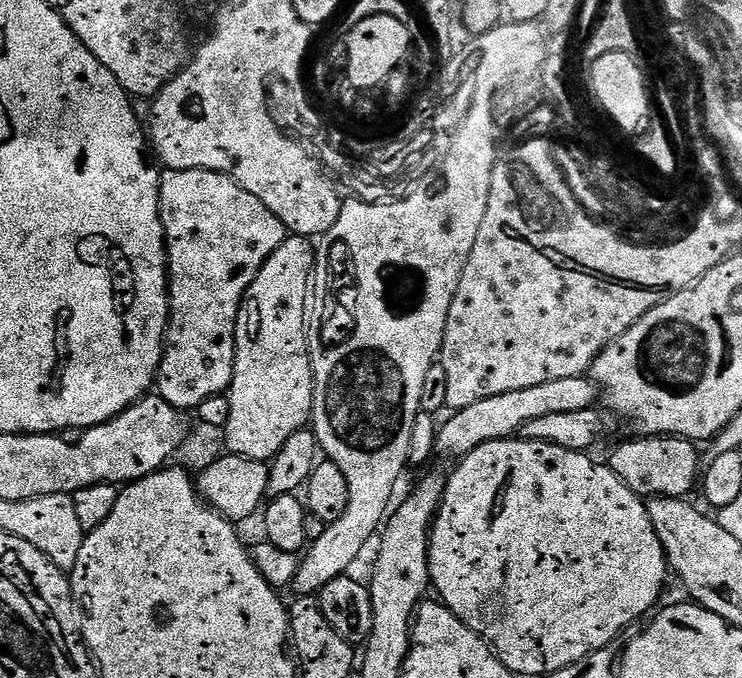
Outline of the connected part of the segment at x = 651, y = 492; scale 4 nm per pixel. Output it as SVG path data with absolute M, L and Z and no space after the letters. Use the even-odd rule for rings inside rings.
M644 436L640 440L628 440L620 444L606 460L612 473L641 498L653 496L687 497L692 487L697 487L702 472L702 462L693 441L679 436Z

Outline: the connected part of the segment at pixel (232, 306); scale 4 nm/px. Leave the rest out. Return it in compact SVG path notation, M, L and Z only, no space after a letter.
M174 170L160 174L160 217L168 248L168 332L164 353L156 371L155 391L178 410L194 410L206 398L223 396L232 387L236 361L236 319L246 290L258 270L282 246L290 233L284 223L250 190L242 190L226 174L214 170Z

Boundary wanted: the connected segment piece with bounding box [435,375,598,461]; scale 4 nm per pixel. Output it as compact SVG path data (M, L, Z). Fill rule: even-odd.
M587 375L557 378L555 382L542 382L542 386L529 386L526 390L510 390L507 394L494 394L494 398L482 398L482 402L473 402L471 406L455 409L451 413L452 417L445 424L439 425L435 455L455 461L457 458L469 456L486 442L513 439L520 428L526 426L526 422L534 422L534 418L586 410L593 407L597 400L597 385Z

